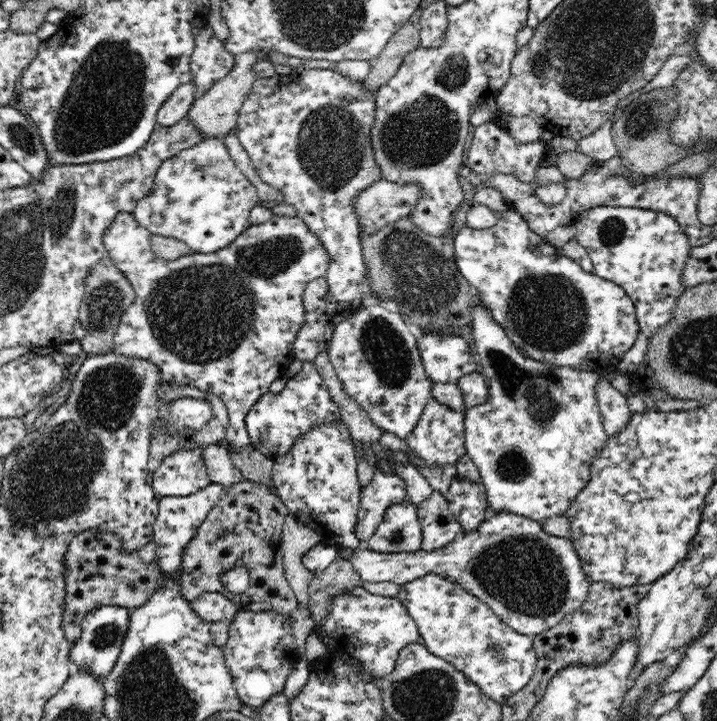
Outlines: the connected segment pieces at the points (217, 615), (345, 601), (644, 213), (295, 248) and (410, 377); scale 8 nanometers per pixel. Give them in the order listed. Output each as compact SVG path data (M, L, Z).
M202 593L195 601L190 601L190 607L209 623L228 625L241 610L236 603L220 593Z
M364 586L336 595L329 613L316 629L320 638L325 636L333 642L336 651L359 660L363 670L376 680L392 672L400 650L407 644L423 642L415 620L397 596L376 596Z
M595 206L580 214L574 225L576 227L575 239L588 251L589 258L592 260L592 273L614 282L617 286L622 286L634 303L641 329L640 335L636 338L634 346L627 350L620 362L616 364L617 370L622 375L631 376L646 356L650 337L656 334L658 328L666 326L672 320L673 308L678 298L686 292L686 287L682 285L682 272L684 272L692 246L682 227L671 216L643 208Z
M119 212L101 235L108 257L128 278L136 294L134 303L121 316L112 351L149 360L159 368L163 382L196 387L220 398L228 408L226 444L248 447L246 414L292 364L294 340L305 326L303 295L309 282L327 276L327 250L303 218L275 214L264 224L248 227L226 248L210 254L190 252L177 261L159 258L151 249L151 235L133 213L127 212Z
M362 306L350 317L332 332L327 348L329 361L346 395L362 406L379 430L398 438L410 437L434 386L420 358L418 340L395 309Z

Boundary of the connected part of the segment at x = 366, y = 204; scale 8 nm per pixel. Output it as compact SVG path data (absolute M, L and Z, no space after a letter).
M384 179L362 190L353 202L361 234L374 234L398 218L409 216L422 193L413 182L398 186Z

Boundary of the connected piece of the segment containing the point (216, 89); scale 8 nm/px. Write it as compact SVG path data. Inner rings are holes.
M244 52L235 56L236 66L232 68L230 74L226 74L222 80L214 83L214 86L202 96L195 96L192 108L187 117L198 129L201 138L212 137L222 138L230 134L237 127L239 108L249 95L252 85L257 77L252 70L254 63L260 59L260 55L253 52Z

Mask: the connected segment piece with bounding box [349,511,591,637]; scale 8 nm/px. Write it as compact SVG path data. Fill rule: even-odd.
M508 511L497 512L473 532L464 533L464 538L454 540L438 550L417 550L416 552L379 553L368 548L353 549L349 561L365 582L381 584L390 582L403 585L422 578L425 574L436 573L458 583L472 595L487 604L496 616L526 636L540 634L556 626L564 616L577 611L586 600L591 582L582 570L574 543L570 539L551 536L544 532L539 521Z

